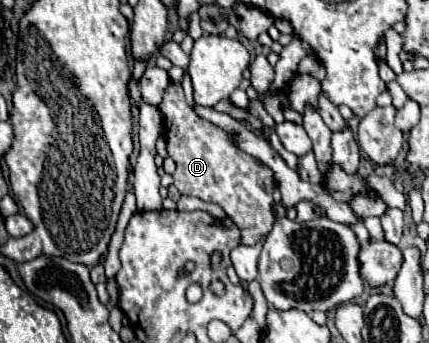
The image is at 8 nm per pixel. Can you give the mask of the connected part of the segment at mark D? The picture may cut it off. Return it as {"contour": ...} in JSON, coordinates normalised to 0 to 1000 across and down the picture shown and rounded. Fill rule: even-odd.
{"contour":[[[399,242],[371,306],[380,335],[380,364],[389,382],[389,440],[408,464],[413,493],[403,504],[408,545],[422,569],[450,569],[487,592],[520,603],[534,638],[562,668],[562,708],[594,714],[632,673],[641,650],[641,592],[636,499],[604,464],[562,440],[538,388],[501,370],[497,359],[469,347],[431,294],[422,242]]]}

